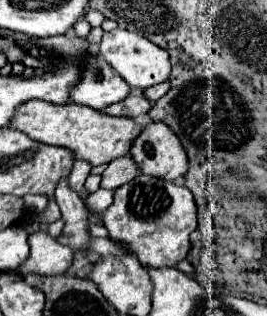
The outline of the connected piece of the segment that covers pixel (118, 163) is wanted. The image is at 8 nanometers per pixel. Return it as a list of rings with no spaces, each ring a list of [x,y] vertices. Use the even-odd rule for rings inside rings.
[[[131,157],[115,159],[115,161],[111,161],[111,163],[105,167],[105,171],[103,171],[103,175],[101,175],[101,187],[115,191],[115,189],[121,187],[123,183],[133,181],[133,179],[137,177],[137,173],[139,173],[139,171],[137,171],[137,165],[135,165],[135,161],[133,161]]]

